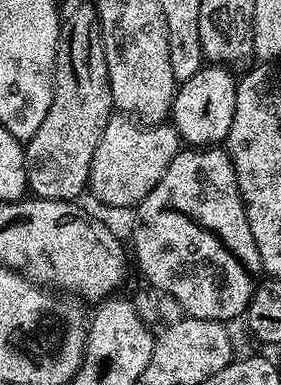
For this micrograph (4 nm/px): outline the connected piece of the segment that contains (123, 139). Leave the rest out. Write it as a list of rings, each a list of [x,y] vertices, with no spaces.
[[[126,113],[112,114],[89,165],[87,185],[90,194],[95,194],[107,207],[134,208],[157,185],[157,181],[165,177],[165,169],[169,169],[179,150],[181,140],[170,122],[144,125]]]

